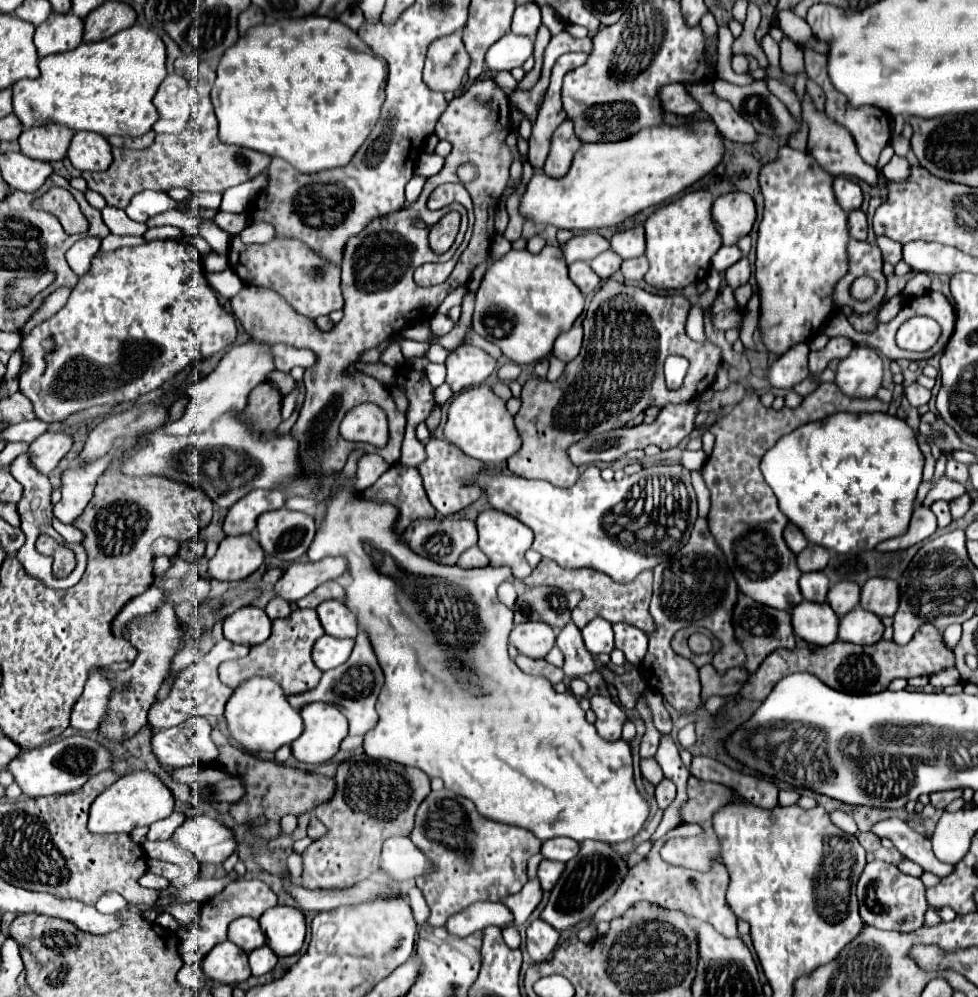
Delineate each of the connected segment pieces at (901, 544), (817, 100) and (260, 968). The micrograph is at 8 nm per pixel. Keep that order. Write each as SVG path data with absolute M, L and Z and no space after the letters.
M916 507L912 513L912 521L910 521L910 529L894 539L886 539L884 543L880 543L876 547L876 551L886 553L886 551L898 551L898 549L908 549L928 537L932 537L936 533L936 515L928 509L928 507Z
M806 79L806 93L808 93L808 97L812 99L814 107L816 107L818 111L824 111L824 101L826 101L824 91L822 91L812 79Z
M266 945L254 949L248 957L250 957L250 969L252 969L252 975L254 977L260 977L260 975L272 971L274 965L278 963L276 953L272 953L272 949L266 947Z

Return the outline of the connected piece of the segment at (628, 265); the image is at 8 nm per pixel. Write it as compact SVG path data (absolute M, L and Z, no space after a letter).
M638 257L638 259L626 259L622 261L622 267L620 267L624 279L630 279L630 281L640 281L646 271L648 271L648 261L646 257Z

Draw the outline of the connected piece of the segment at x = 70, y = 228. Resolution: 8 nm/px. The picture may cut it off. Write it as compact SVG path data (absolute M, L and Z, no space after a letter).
M52 187L48 193L34 200L33 207L44 209L48 213L54 213L66 233L84 233L88 231L88 219L82 215L80 205L72 197L68 189L62 187Z

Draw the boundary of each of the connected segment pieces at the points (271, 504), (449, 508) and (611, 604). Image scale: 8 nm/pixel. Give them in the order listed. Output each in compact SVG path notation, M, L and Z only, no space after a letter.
M254 489L236 501L226 519L224 519L224 533L226 535L244 535L252 533L256 527L258 515L266 511L274 511L284 507L286 493L280 489Z
M430 439L426 443L426 461L422 461L418 465L426 495L428 495L430 503L434 505L434 509L442 515L452 515L452 513L468 507L470 503L474 503L480 497L482 491L476 485L472 485L472 477L476 473L480 473L482 469L484 469L484 463L460 453L460 449L456 449L454 445L442 441L442 439Z
M542 559L538 563L538 567L532 571L532 575L528 579L524 579L522 583L526 587L550 585L550 587L558 587L562 591L582 591L582 599L580 599L578 607L572 611L572 621L578 629L588 625L592 619L602 617L610 623L620 623L620 621L630 623L648 635L656 631L656 623L648 611L650 597L652 597L652 571L640 573L640 577L636 577L636 581L632 581L632 585L620 585L596 569L586 569L586 567L570 569L570 567L558 565L556 561Z

